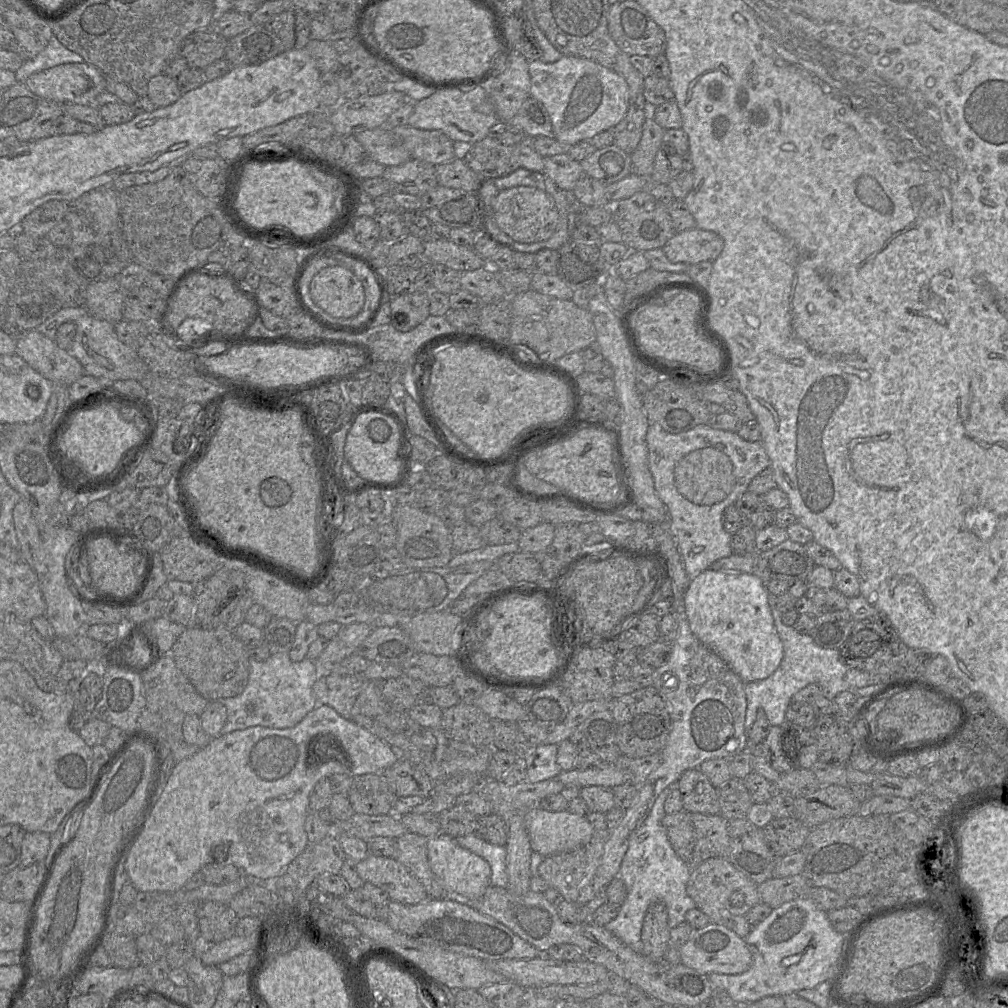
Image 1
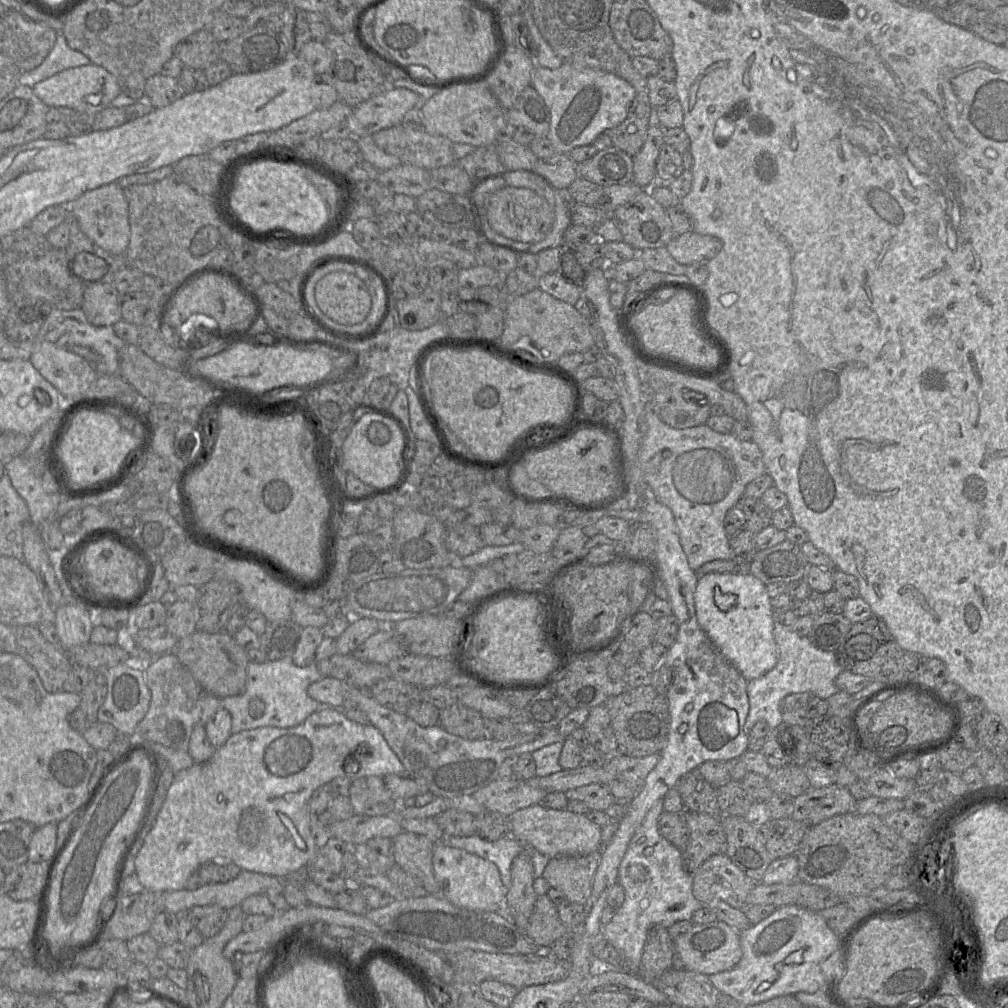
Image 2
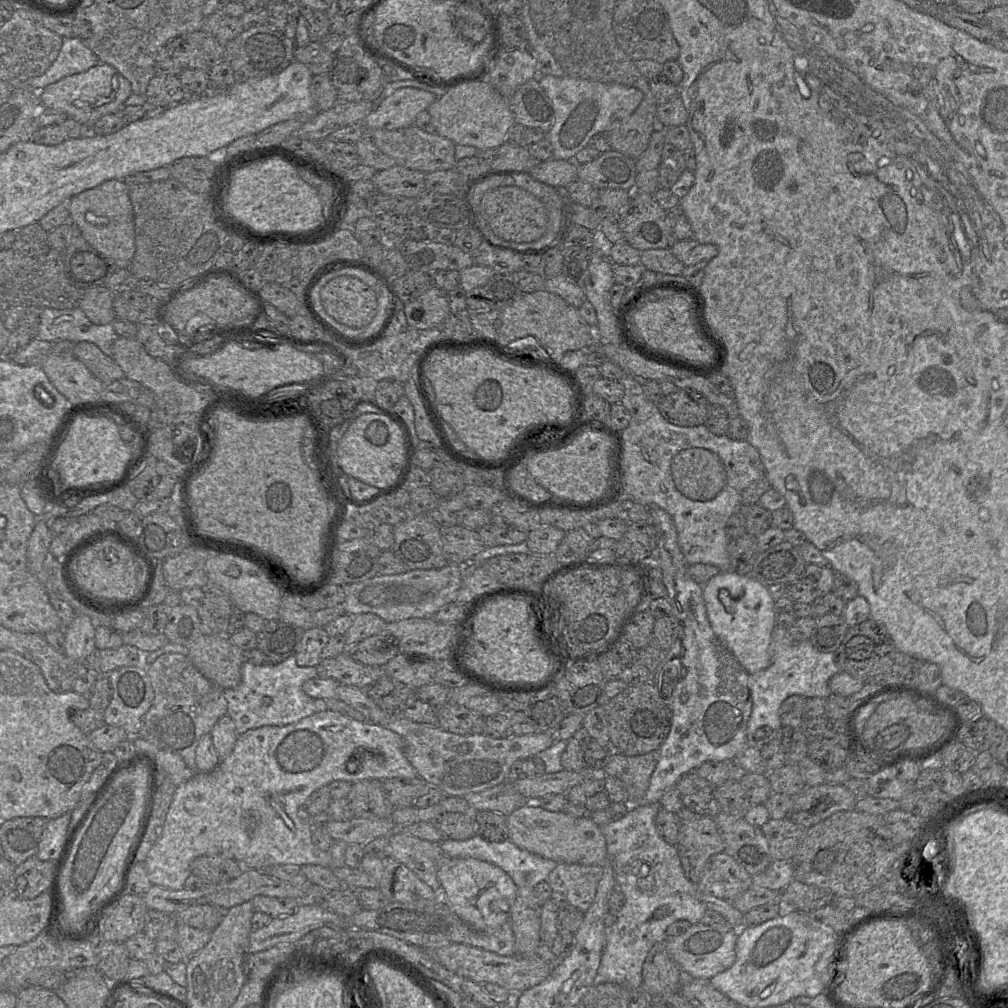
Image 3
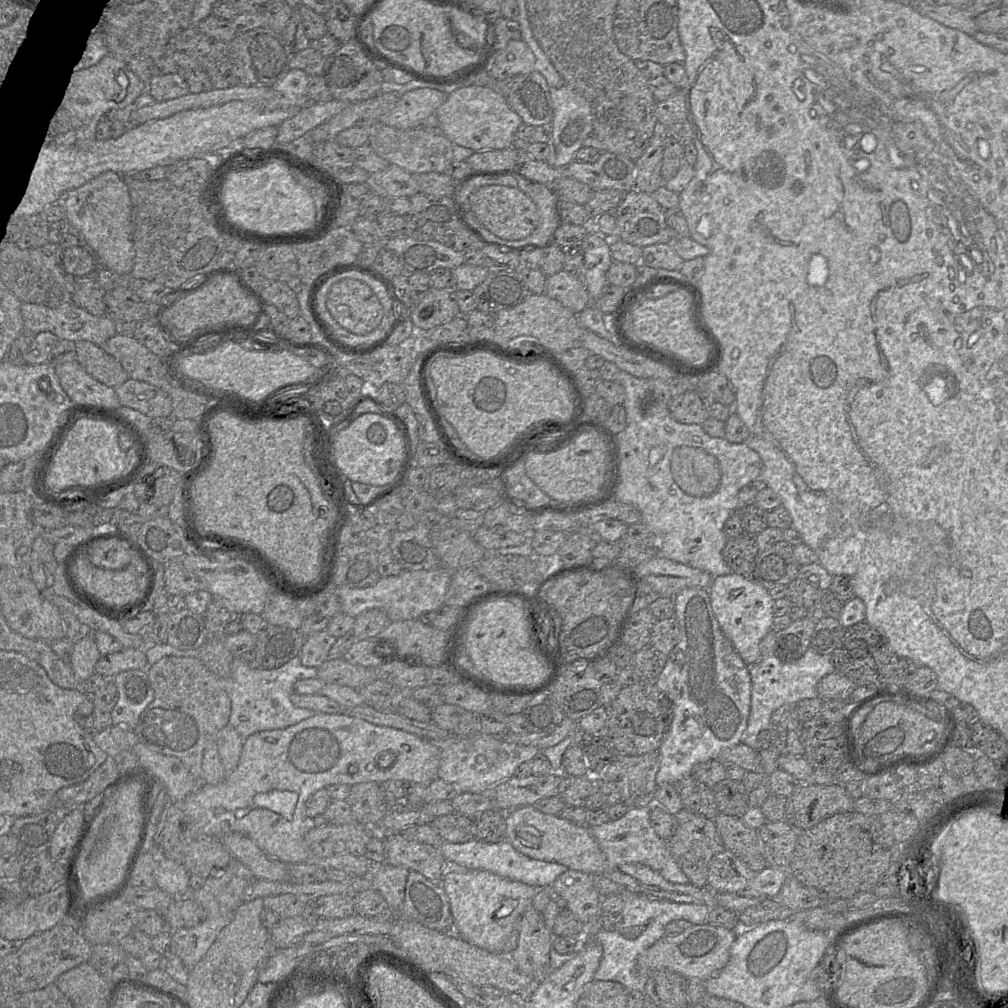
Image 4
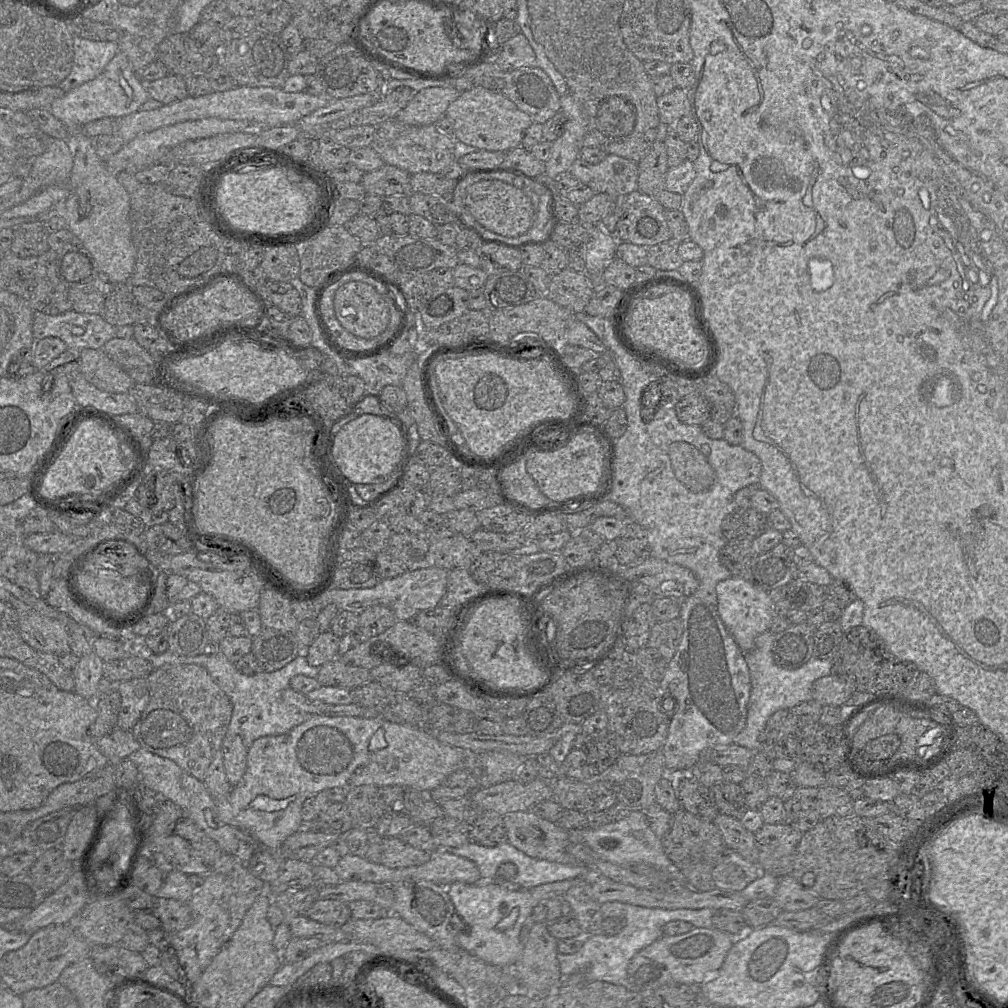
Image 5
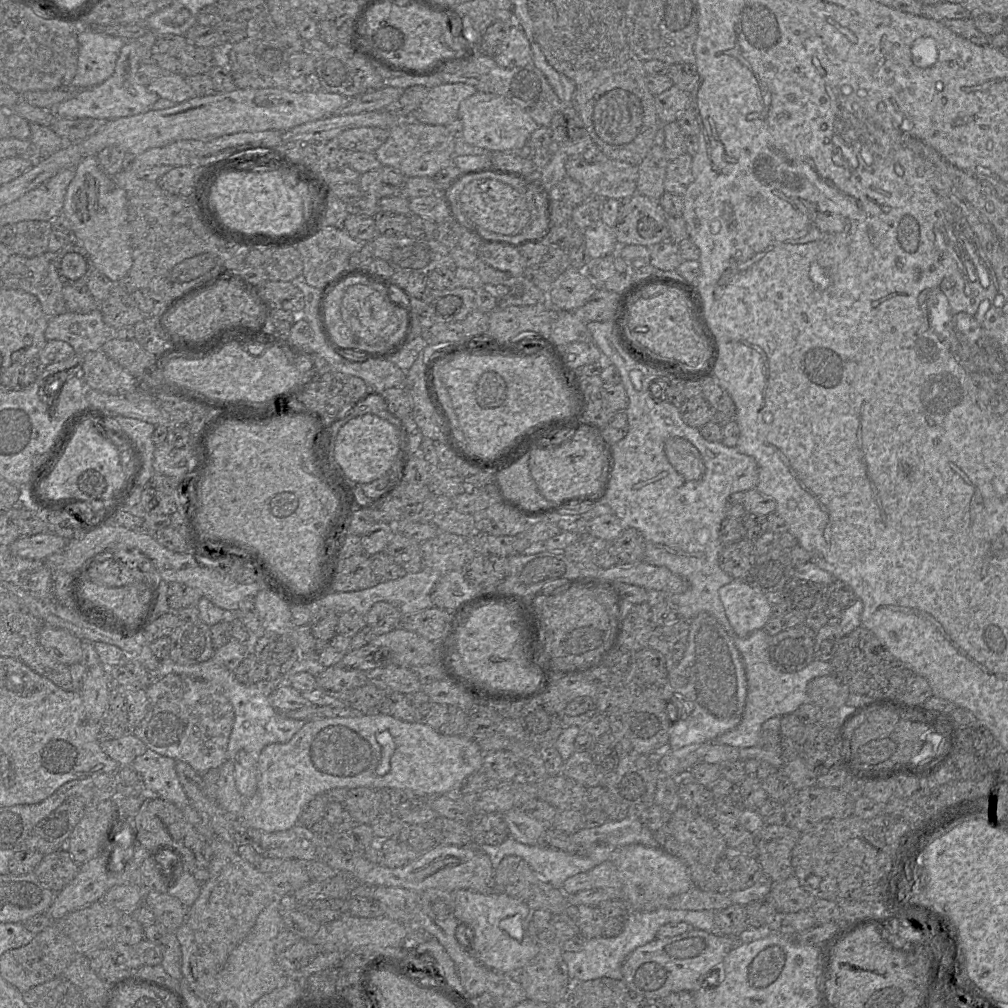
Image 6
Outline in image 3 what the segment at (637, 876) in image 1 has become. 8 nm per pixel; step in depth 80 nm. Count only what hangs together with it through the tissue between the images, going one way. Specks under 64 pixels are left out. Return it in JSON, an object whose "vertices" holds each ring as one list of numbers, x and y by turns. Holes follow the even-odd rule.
{"vertices":[[630,804,630,810,623,817,601,826,616,886,623,892,625,903,618,911,616,922,605,927,605,947,596,983,616,983,629,990,636,990,642,989,642,967,647,956,656,944,666,941,668,927,679,920,697,924,707,908,697,898,697,884,685,875,676,846,667,843,656,829,655,818,660,805],[637,862,648,866,647,870,638,870,641,874,649,873,642,887,637,876,630,872,630,865]]}

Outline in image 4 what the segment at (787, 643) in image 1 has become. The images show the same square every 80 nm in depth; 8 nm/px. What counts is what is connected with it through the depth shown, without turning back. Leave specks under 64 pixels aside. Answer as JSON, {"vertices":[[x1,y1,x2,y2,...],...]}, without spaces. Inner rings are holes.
{"vertices":[[771,630,760,642,760,657,758,661,749,666,751,679,751,708,747,727,743,733,741,743,759,750,759,732,772,727,772,714,783,705,795,706,803,699,818,698,817,684,825,676,835,672,831,655,822,655,809,647,805,654,797,662,782,662,774,655,774,645,777,640,777,632]]}

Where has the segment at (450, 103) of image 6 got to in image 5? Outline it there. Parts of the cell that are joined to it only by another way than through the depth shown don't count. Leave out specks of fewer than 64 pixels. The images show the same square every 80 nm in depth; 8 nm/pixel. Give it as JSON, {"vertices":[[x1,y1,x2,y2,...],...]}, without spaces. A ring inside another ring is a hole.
{"vertices":[[451,86,423,88,415,93,395,118,409,125,435,125,460,93]]}

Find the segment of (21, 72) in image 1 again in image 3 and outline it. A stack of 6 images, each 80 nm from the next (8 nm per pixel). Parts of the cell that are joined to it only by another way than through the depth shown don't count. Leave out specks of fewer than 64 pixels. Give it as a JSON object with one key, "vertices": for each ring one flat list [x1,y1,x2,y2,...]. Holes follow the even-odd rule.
{"vertices":[[64,37,61,49,52,65,40,76,23,81,35,92,66,76,84,72,99,63,95,53,79,37]]}

